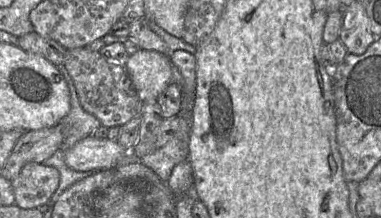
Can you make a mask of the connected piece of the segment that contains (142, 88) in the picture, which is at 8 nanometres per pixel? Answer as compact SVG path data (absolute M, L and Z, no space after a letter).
M139 49L129 56L125 69L143 103L157 102L158 96L172 82L172 63L169 56Z

